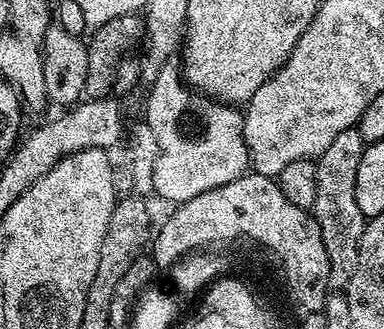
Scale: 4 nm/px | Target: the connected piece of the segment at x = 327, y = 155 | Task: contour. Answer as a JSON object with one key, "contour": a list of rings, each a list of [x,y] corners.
{"contour":[[[356,127],[348,128],[315,160],[317,182],[311,215],[317,219],[319,234],[323,234],[323,246],[334,273],[348,274],[353,271],[353,265],[357,263],[359,242],[367,223],[363,210],[355,206],[355,174],[359,170],[359,158],[363,158],[365,146],[365,139],[357,133]]]}

